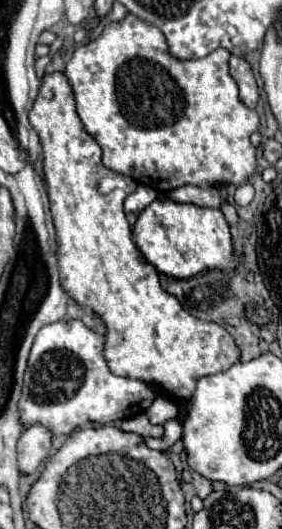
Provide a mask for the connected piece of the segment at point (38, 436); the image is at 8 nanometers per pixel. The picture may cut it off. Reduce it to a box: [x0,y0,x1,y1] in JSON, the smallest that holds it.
[17,425,53,473]

